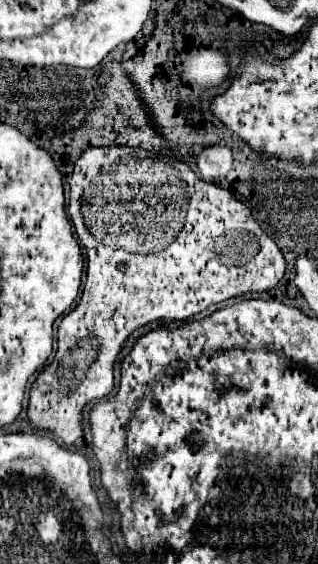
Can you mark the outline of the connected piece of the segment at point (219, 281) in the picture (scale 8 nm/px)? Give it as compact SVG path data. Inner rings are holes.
M87 147L75 161L69 187L67 211L79 243L87 249L87 281L79 303L59 323L55 361L31 385L27 411L33 429L53 433L67 447L83 435L81 409L89 401L107 397L113 391L113 363L133 329L157 319L183 321L229 297L273 289L285 273L285 259L279 247L251 217L251 211L227 189L199 179L183 161L141 147ZM175 197L187 201L187 225L183 225L179 237L175 237Z

